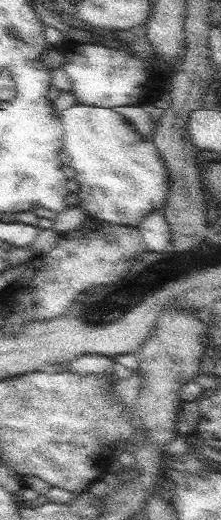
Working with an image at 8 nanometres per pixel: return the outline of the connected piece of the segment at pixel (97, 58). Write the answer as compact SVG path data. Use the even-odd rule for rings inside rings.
M146 24L127 31L117 30L115 35L129 47L119 49L93 43L80 44L75 50L72 46L64 48L64 59L59 68L63 68L70 77L76 103L112 108L120 105L139 105L139 101L143 99L149 71L156 68L151 55L157 55L147 35Z

